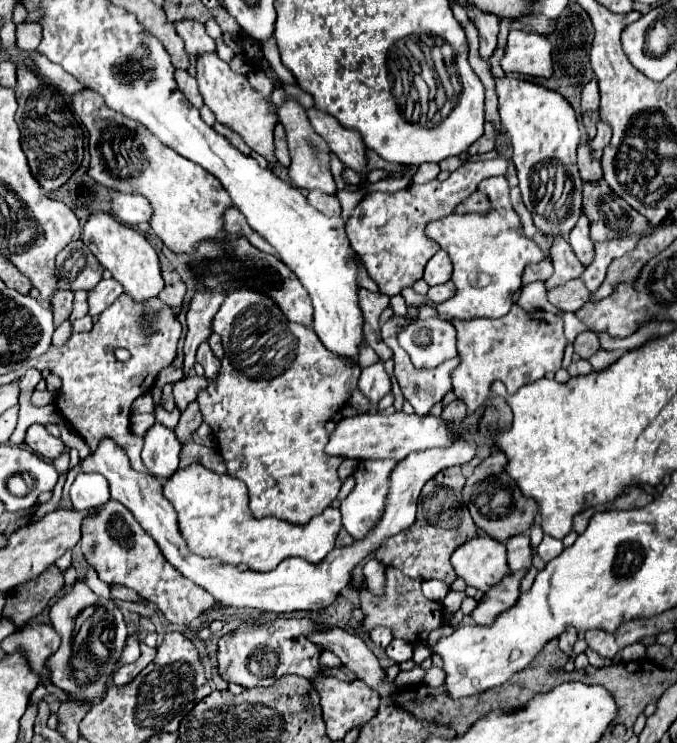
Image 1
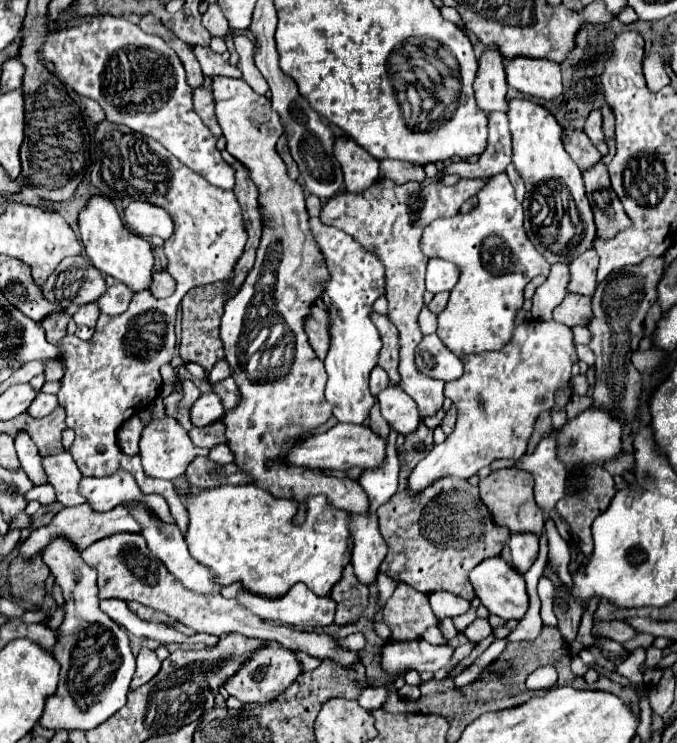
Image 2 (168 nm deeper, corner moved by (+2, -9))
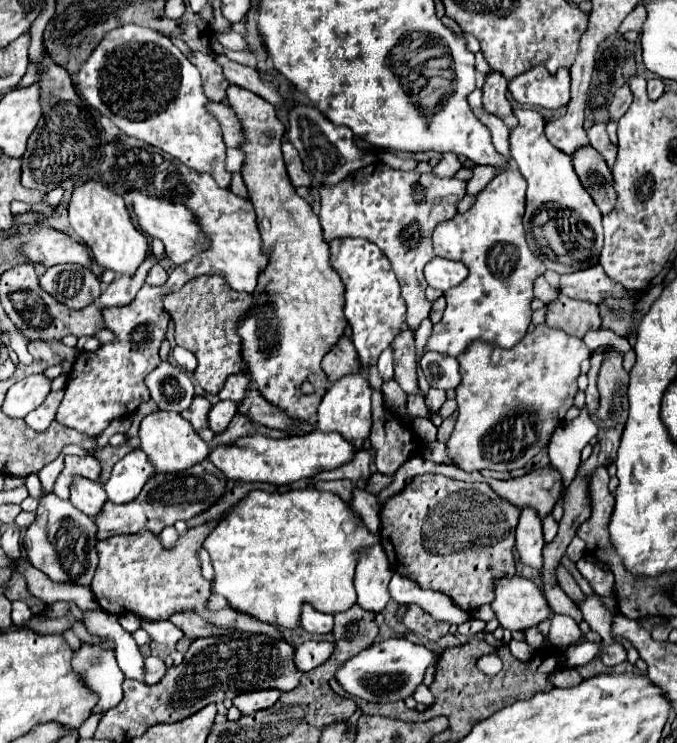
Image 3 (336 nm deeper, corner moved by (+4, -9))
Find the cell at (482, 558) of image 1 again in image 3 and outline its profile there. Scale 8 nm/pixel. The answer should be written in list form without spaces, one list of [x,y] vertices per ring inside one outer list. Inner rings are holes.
[[[517,575],[511,579],[499,579],[491,607],[499,625],[509,631],[525,631],[553,617],[553,611],[539,587]]]

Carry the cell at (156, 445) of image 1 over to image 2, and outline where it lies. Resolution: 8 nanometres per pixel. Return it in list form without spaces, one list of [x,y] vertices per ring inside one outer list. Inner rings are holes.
[[[165,417],[161,421],[151,421],[141,433],[139,447],[141,447],[139,455],[141,455],[141,461],[143,461],[145,475],[155,477],[155,479],[169,479],[169,481],[181,477],[195,455],[205,453],[203,449],[199,449],[191,443],[187,431],[173,417]]]

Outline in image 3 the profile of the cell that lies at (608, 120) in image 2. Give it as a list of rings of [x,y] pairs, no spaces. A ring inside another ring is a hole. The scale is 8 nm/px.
[[[625,83],[621,89],[617,89],[617,93],[615,93],[615,97],[613,97],[611,105],[609,105],[611,121],[619,121],[623,117],[623,113],[629,109],[631,101],[633,101],[633,93],[631,93],[631,89]]]

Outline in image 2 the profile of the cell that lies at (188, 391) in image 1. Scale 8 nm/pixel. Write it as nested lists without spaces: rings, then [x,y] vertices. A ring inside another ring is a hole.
[[[201,393],[201,397],[197,399],[197,403],[193,403],[191,407],[191,423],[195,427],[203,427],[209,425],[213,421],[217,421],[223,415],[223,405],[221,399],[217,399],[217,395],[211,393]]]

